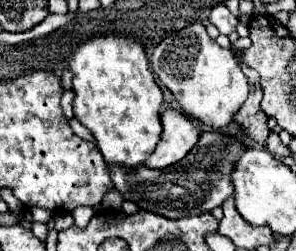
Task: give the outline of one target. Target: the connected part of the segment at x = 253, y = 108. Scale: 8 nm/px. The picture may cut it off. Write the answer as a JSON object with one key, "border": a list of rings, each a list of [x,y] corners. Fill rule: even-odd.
{"border":[[[243,67],[243,73],[249,79],[249,97],[245,99],[243,107],[239,109],[239,113],[235,115],[235,121],[243,127],[243,131],[259,145],[265,145],[271,129],[267,127],[267,117],[259,111],[259,99],[263,97],[263,91],[259,87],[259,75],[255,75],[255,71],[251,71],[249,67]]]}

